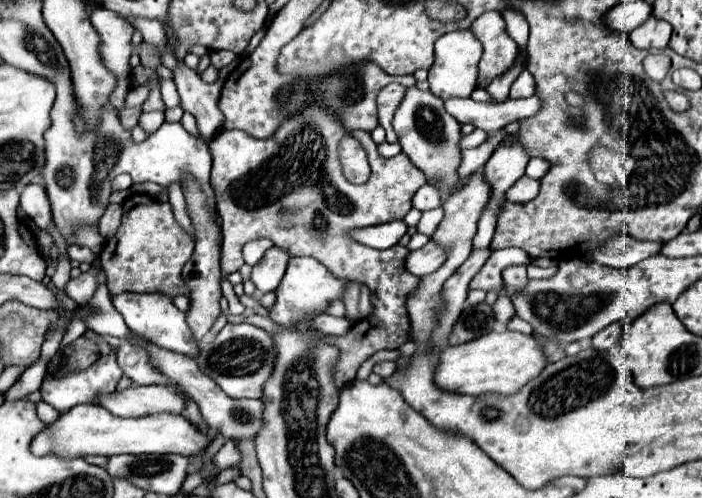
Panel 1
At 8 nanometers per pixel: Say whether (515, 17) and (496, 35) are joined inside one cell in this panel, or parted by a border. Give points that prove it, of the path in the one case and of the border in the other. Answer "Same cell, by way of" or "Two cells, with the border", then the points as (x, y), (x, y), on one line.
Two cells, with the border (502, 13), (503, 19), (506, 23), (507, 33), (515, 40), (515, 43), (520, 47), (521, 53)

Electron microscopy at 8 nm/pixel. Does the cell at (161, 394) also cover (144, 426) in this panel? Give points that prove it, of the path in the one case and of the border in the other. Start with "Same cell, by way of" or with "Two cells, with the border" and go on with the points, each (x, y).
Two cells, with the border (98, 404), (101, 404), (113, 415), (124, 418), (144, 417), (159, 413), (180, 414)

